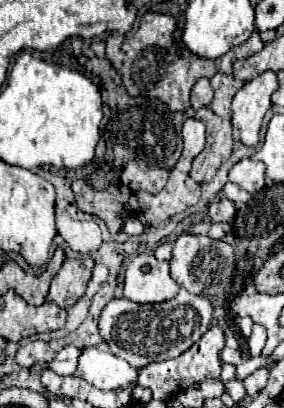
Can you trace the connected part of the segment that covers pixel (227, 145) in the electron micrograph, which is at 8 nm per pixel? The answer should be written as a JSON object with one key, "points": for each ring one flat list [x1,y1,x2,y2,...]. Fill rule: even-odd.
{"points":[[209,107,199,109,195,117,203,121,207,127,205,149,195,157,189,173,193,181,201,185,201,183,209,183,215,177,217,169,229,159,233,137,231,137,231,121,215,115]]}

